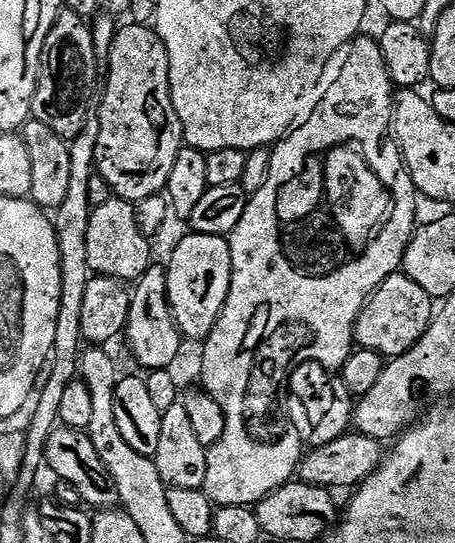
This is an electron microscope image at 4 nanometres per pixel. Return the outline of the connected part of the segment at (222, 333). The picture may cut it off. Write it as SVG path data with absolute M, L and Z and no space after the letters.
M357 36L352 39L347 47L346 53L343 55L344 63L340 66L340 71L336 74L336 79L328 86L328 91L324 94L324 99L316 106L316 111L305 117L293 129L287 138L281 138L272 150L272 159L270 160L270 168L266 180L262 184L262 188L258 188L258 192L251 195L248 199L248 207L246 212L242 212L242 220L238 220L238 224L233 228L228 243L230 244L230 260L232 261L232 275L230 276L230 292L226 296L226 304L222 308L222 312L218 316L218 320L214 324L214 328L208 333L207 338L203 339L204 355L200 358L200 378L202 388L210 396L214 396L214 400L218 402L222 408L226 420L226 430L222 432L222 440L218 440L218 444L207 447L208 459L206 460L206 480L204 481L203 492L217 507L222 506L247 506L255 507L257 502L266 497L270 492L274 492L280 486L293 481L297 477L300 468L300 459L306 453L306 443L300 436L300 431L296 429L289 411L286 409L286 394L282 387L287 383L289 371L284 370L284 358L297 358L297 363L317 362L319 366L325 366L328 370L338 372L346 364L346 360L352 354L354 349L354 335L356 332L356 320L360 315L360 310L368 302L368 297L382 284L382 280L389 278L391 274L397 273L403 267L404 253L408 247L405 238L266 238L266 228L270 226L270 218L272 218L272 210L266 208L270 204L270 188L274 186L270 184L276 178L276 174L282 176L282 172L286 170L286 166L294 166L294 162L300 160L300 156L306 154L306 150L310 150L312 146L320 146L322 142L328 142L328 138L336 138L336 140L346 140L346 138L354 138L354 150L356 154L368 154L372 166L376 168L376 172L388 182L388 184L406 184L411 186L412 178L408 175L408 170L404 166L404 158L400 155L400 146L397 144L395 137L390 133L392 129L392 96L394 87L390 76L386 72L386 66L382 60L382 52L380 51L380 43L375 37L364 38L365 36Z

